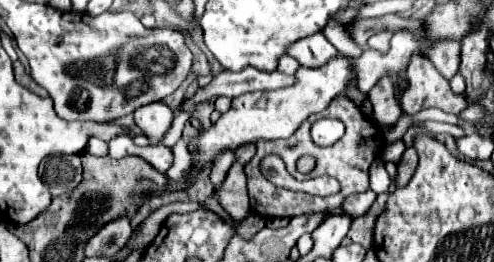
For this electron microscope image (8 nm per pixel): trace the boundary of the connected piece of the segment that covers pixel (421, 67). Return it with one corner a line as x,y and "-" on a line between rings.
413,57
405,77
409,79
409,89
401,97
401,107
407,115
415,115
427,107
437,107
445,113
461,113
467,107
463,93
455,95
447,79
427,57

